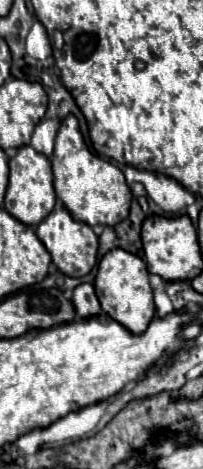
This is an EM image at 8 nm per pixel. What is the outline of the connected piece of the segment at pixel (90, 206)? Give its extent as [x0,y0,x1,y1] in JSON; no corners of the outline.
[50,116,132,226]

